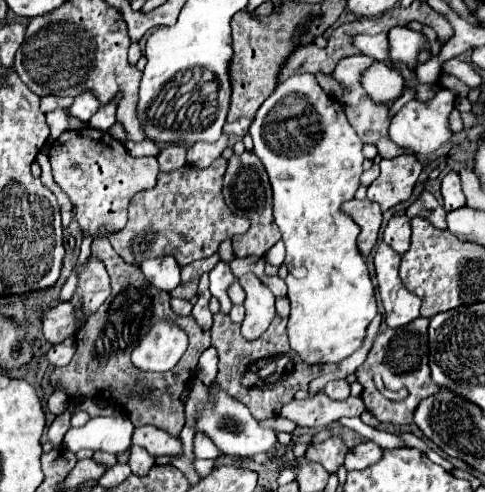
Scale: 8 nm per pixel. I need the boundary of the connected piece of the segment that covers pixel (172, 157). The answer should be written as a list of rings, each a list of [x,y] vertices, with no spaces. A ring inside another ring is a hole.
[[[169,144],[169,146],[163,148],[161,154],[157,156],[159,168],[161,168],[163,172],[169,172],[169,170],[177,170],[177,168],[185,166],[185,164],[187,164],[185,154],[187,154],[187,148],[185,148],[183,144],[179,144],[179,146],[177,146],[177,144]]]

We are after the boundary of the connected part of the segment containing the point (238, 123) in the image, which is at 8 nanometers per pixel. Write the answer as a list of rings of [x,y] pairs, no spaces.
[[[239,118],[239,120],[235,120],[235,122],[227,122],[223,130],[225,130],[227,134],[233,134],[235,138],[243,138],[243,136],[247,134],[247,130],[249,130],[251,120],[253,120],[253,118]]]

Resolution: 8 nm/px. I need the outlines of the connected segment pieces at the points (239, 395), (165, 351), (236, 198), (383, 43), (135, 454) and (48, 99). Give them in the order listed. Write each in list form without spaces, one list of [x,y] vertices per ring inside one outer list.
[[[215,314],[211,336],[213,348],[219,354],[219,374],[217,384],[227,390],[233,398],[243,402],[257,420],[267,420],[279,416],[281,408],[293,400],[297,390],[307,390],[307,384],[319,374],[333,372],[335,364],[305,364],[297,358],[297,352],[291,350],[287,338],[287,318],[275,316],[271,326],[257,340],[245,340],[241,336],[239,324],[231,322],[227,314]]]
[[[160,320],[151,326],[145,338],[141,338],[131,354],[131,362],[141,370],[167,372],[181,360],[187,347],[184,330],[171,320]]]
[[[243,152],[241,156],[233,154],[229,160],[229,168],[225,172],[225,182],[223,182],[223,196],[227,206],[233,210],[233,214],[247,214],[251,220],[249,234],[241,234],[233,238],[233,248],[239,258],[245,256],[265,256],[265,252],[275,246],[281,240],[281,232],[277,230],[277,224],[273,224],[273,196],[271,196],[271,186],[269,178],[265,174],[265,168],[261,160],[253,152]]]
[[[375,34],[375,36],[355,36],[353,38],[355,48],[359,48],[363,54],[373,56],[375,60],[389,58],[389,38],[387,34]]]
[[[131,446],[131,458],[129,458],[129,466],[133,470],[133,474],[137,476],[145,476],[151,466],[155,464],[155,458],[141,446]]]
[[[43,96],[41,98],[41,110],[47,114],[55,108],[69,108],[69,104],[73,102],[73,98],[59,98],[59,96]]]

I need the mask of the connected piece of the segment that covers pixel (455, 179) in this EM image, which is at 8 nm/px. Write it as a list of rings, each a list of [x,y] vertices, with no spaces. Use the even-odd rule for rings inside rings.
[[[449,172],[449,174],[443,178],[441,194],[443,194],[443,198],[445,198],[445,210],[447,210],[447,212],[465,206],[465,194],[463,194],[463,190],[461,190],[461,180],[459,180],[459,174],[457,174],[457,172]]]

